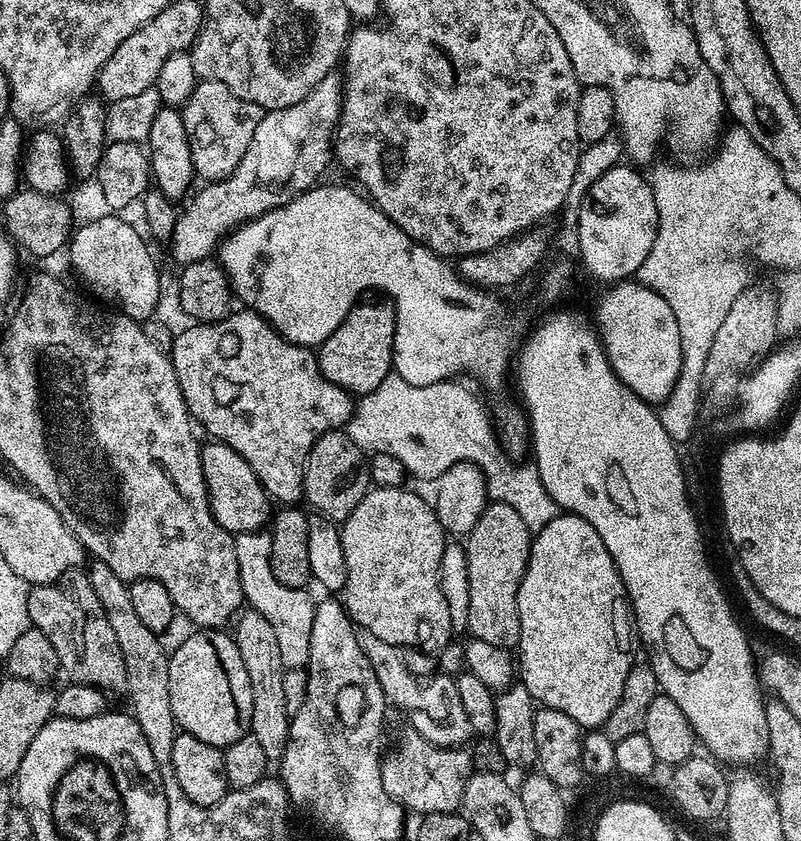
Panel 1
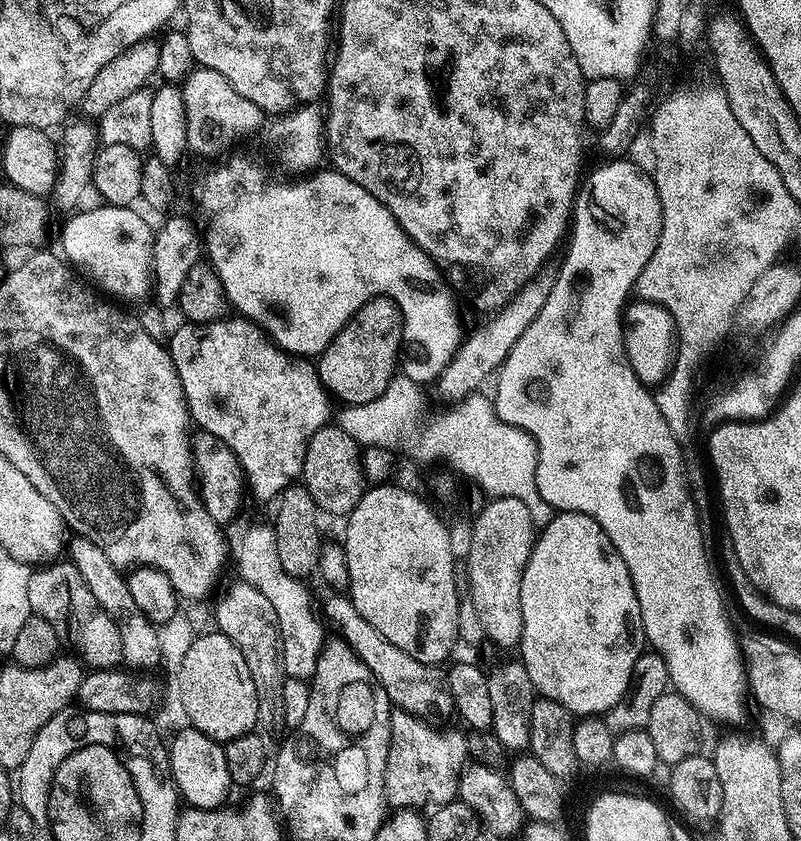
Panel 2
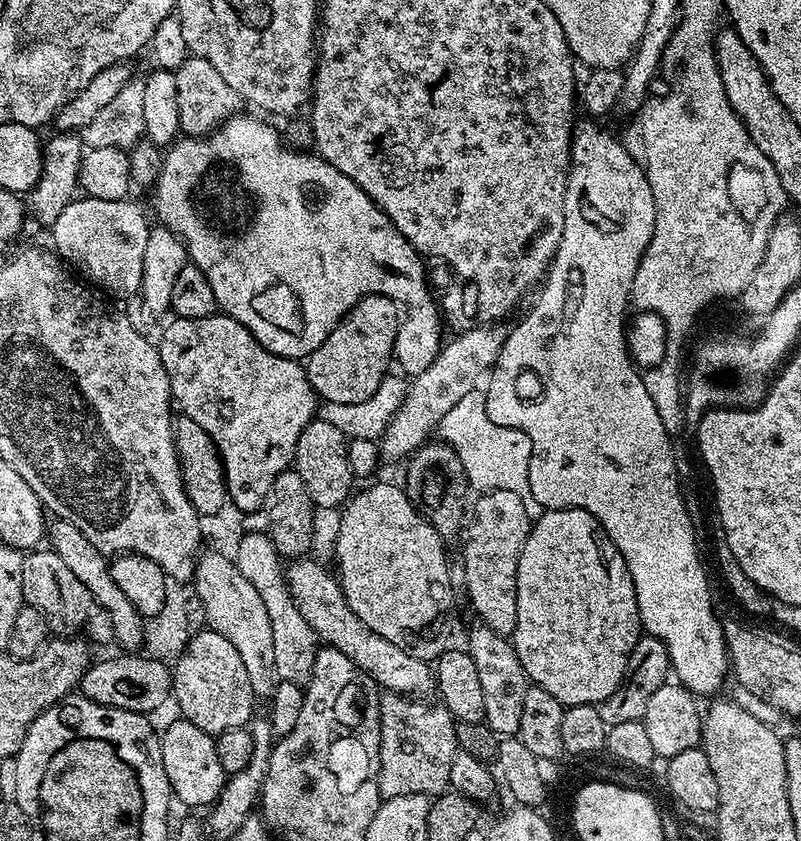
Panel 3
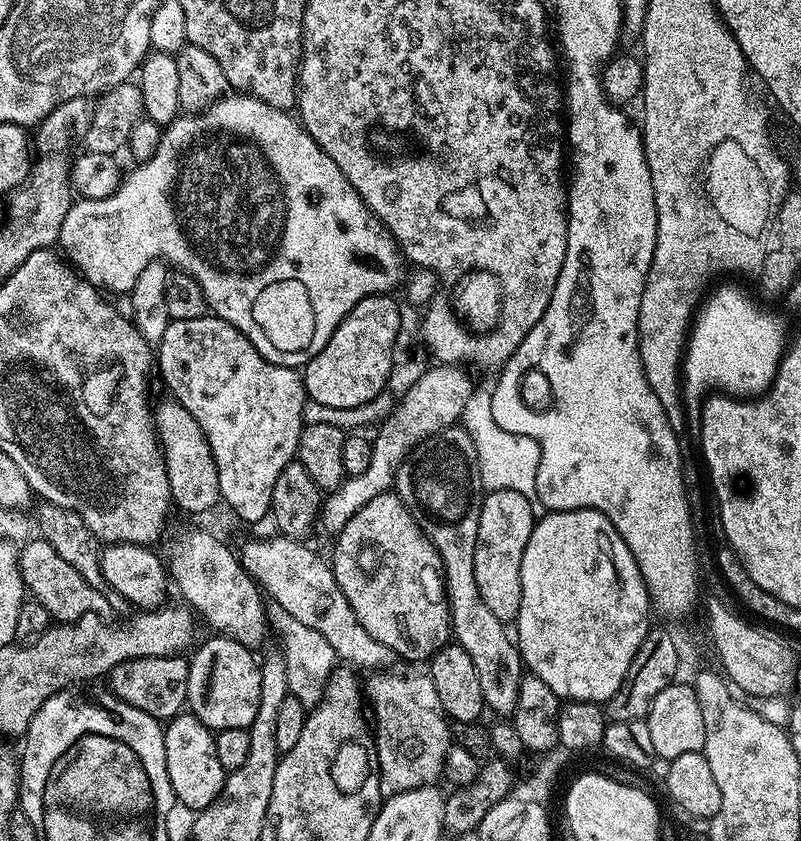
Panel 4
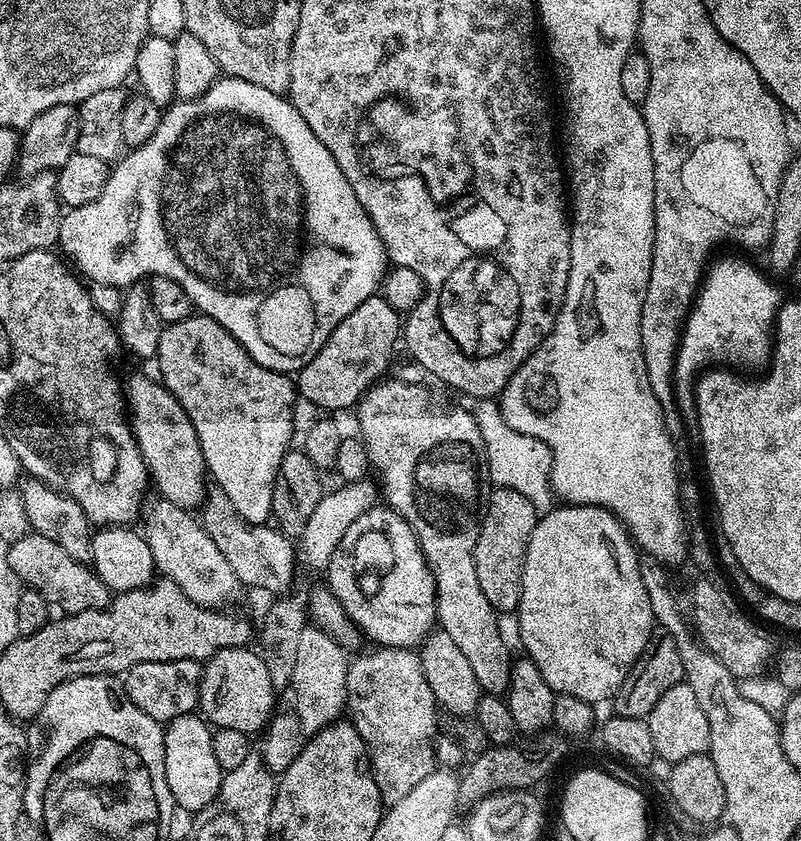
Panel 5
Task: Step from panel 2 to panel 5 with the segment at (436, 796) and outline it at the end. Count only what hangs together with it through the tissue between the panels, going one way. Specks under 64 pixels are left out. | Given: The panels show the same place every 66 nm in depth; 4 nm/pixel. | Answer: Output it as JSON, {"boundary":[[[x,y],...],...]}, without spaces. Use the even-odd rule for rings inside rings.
{"boundary":[[[411,648],[371,649],[373,652],[361,651],[360,657],[348,665],[346,686],[348,691],[346,712],[351,723],[355,724],[362,742],[372,778],[378,788],[378,794],[385,805],[391,806],[398,798],[406,798],[418,782],[434,768],[434,741],[438,736],[438,705],[426,678],[422,674],[419,655]]]}

